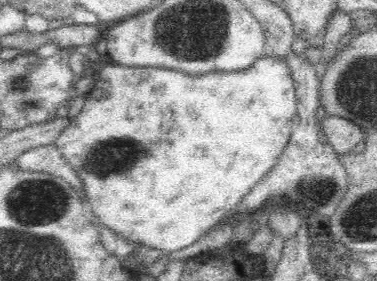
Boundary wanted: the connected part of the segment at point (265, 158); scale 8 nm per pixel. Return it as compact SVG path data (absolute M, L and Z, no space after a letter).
M266 56L258 60L252 68L244 72L234 74L220 74L212 72L206 76L186 76L172 70L160 70L160 68L126 68L126 66L104 66L100 74L96 74L94 88L90 90L82 112L70 120L70 124L60 132L56 138L56 148L68 162L68 166L74 170L78 180L82 182L82 204L88 208L88 218L92 220L94 228L100 224L100 228L108 228L116 238L122 238L130 244L130 250L136 250L136 244L160 250L162 256L170 256L174 250L182 250L194 242L198 242L210 228L216 228L226 222L226 216L252 192L256 190L258 182L270 174L276 164L280 162L280 156L284 154L288 140L292 136L294 124L298 122L298 110L296 110L296 96L294 96L294 80L288 70L288 62L280 62L272 56Z

